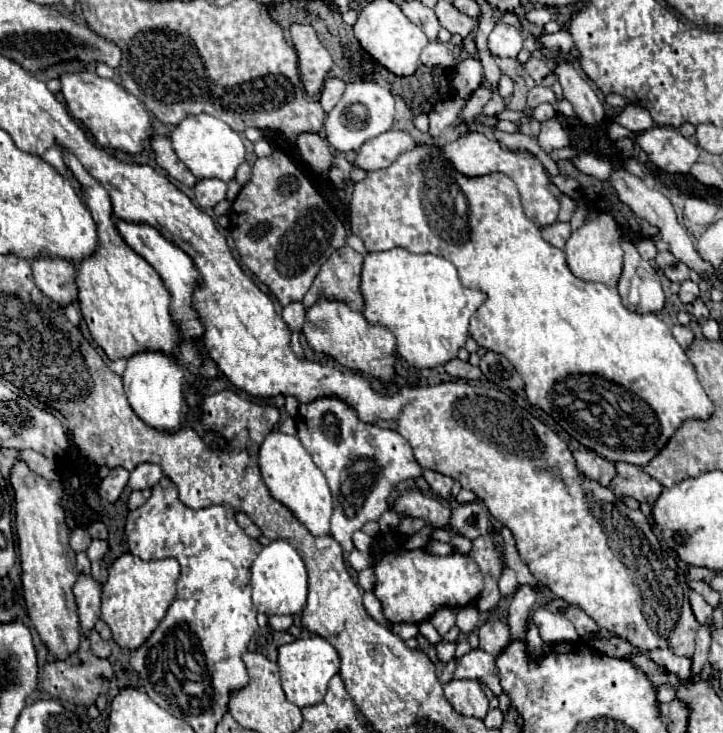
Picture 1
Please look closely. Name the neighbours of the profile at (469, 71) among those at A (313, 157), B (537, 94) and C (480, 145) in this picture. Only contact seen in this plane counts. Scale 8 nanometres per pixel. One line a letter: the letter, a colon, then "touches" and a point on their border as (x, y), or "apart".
A: apart
B: apart
C: apart

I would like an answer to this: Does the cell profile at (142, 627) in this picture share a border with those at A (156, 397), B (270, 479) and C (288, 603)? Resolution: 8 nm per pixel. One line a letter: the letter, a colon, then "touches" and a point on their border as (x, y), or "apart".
A: apart
B: apart
C: apart

